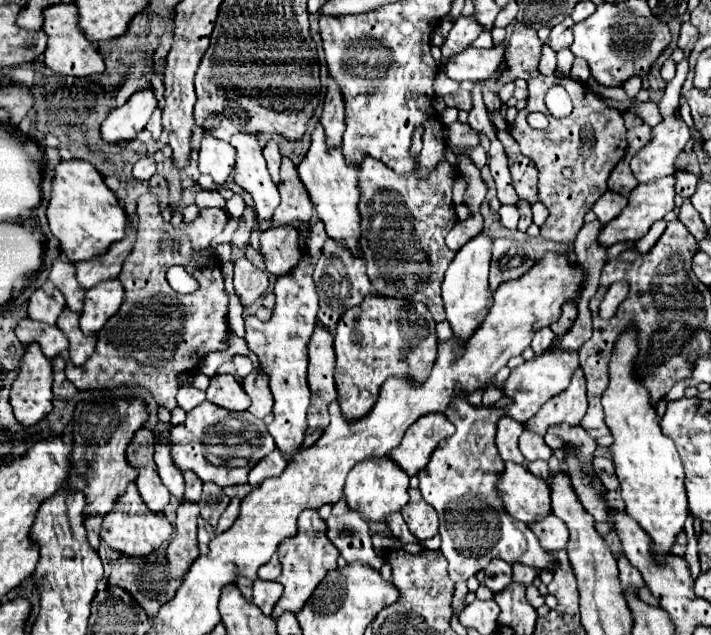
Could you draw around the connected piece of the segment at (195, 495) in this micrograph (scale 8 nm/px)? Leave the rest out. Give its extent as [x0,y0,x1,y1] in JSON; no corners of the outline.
[183,472,201,502]

